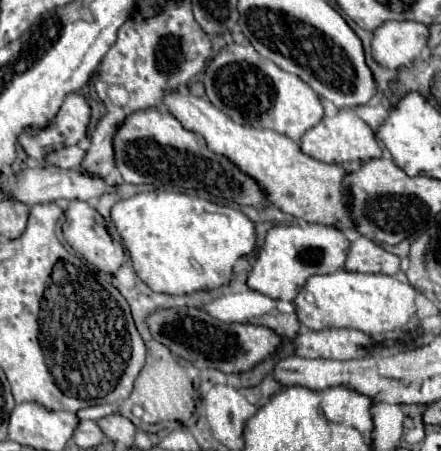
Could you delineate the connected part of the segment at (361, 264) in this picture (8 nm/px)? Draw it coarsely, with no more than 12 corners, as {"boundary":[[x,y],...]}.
{"boundary":[[370,238],[352,242],[344,268],[400,272],[400,258]]}

